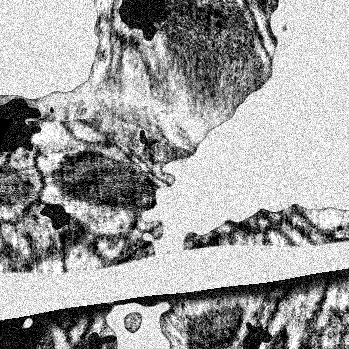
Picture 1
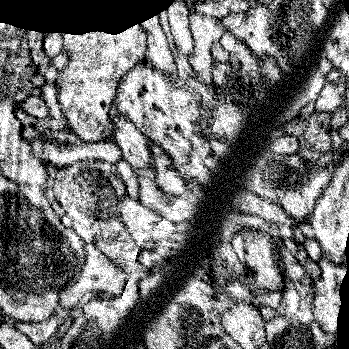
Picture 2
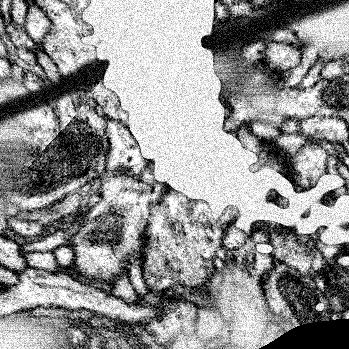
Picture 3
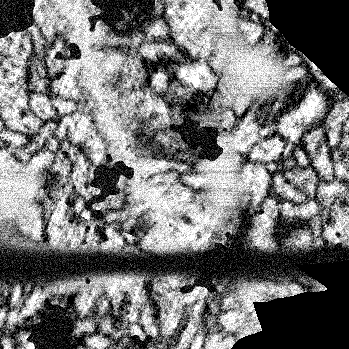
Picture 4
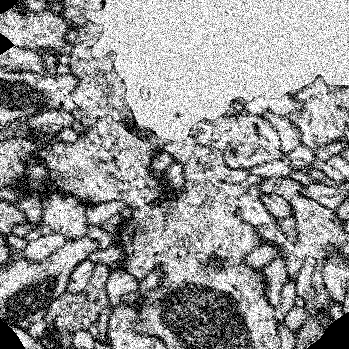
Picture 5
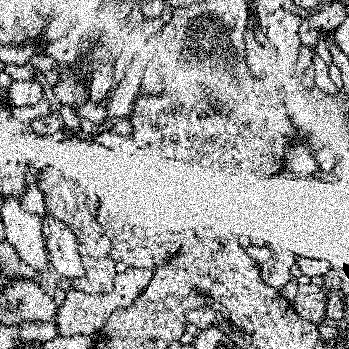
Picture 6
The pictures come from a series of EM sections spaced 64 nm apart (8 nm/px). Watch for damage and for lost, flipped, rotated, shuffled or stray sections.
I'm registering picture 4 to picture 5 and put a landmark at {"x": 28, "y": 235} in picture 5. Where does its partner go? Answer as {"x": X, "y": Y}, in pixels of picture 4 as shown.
{"x": 286, "y": 161}

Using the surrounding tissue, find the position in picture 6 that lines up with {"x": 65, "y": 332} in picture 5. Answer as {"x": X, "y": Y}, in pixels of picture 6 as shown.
{"x": 342, "y": 108}

